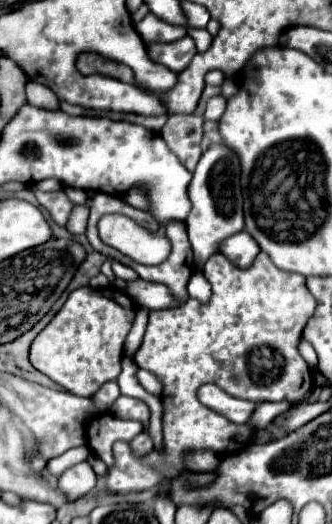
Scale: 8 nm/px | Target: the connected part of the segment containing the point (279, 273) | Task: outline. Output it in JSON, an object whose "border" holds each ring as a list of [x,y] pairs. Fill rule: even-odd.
{"border":[[[95,193],[95,197],[89,201],[89,209],[91,209],[91,215],[89,215],[87,237],[89,237],[89,243],[93,245],[93,249],[107,255],[107,257],[113,257],[113,259],[117,259],[121,263],[129,263],[131,269],[135,269],[137,273],[143,273],[143,279],[153,279],[153,281],[159,281],[159,283],[167,285],[171,289],[173,297],[179,299],[180,305],[171,309],[152,310],[149,313],[145,341],[143,341],[141,349],[137,351],[137,365],[141,369],[153,373],[159,379],[159,383],[163,385],[161,403],[163,403],[165,455],[159,455],[159,453],[151,451],[151,455],[147,459],[133,459],[133,453],[131,453],[127,443],[119,441],[119,443],[113,445],[115,463],[107,471],[107,491],[113,493],[113,495],[131,495],[131,493],[141,493],[141,491],[147,491],[147,489],[155,487],[163,477],[175,479],[177,473],[181,469],[185,469],[181,455],[187,449],[213,449],[215,453],[225,455],[241,451],[252,443],[248,442],[251,440],[252,432],[250,434],[250,429],[246,424],[232,423],[223,418],[217,411],[213,411],[213,409],[209,409],[209,407],[205,407],[205,405],[201,405],[197,401],[195,393],[203,383],[215,383],[225,393],[229,393],[229,395],[233,395],[237,399],[247,399],[247,401],[255,401],[255,403],[261,403],[261,401],[289,401],[289,403],[295,403],[295,401],[301,401],[305,397],[305,393],[309,393],[313,389],[311,369],[303,361],[303,357],[299,355],[297,343],[299,343],[299,337],[301,337],[301,311],[315,311],[315,297],[309,293],[303,275],[279,269],[267,257],[267,253],[261,251],[257,255],[255,263],[251,267],[247,267],[247,269],[235,267],[221,253],[212,255],[203,268],[203,274],[212,287],[210,302],[204,305],[196,299],[188,299],[187,285],[190,276],[194,272],[194,263],[191,245],[183,223],[169,223],[167,225],[165,235],[171,241],[171,253],[161,265],[147,267],[147,265],[135,263],[133,259],[129,259],[121,251],[105,245],[99,239],[97,221],[103,215],[121,213],[121,215],[131,217],[135,223],[139,223],[147,231],[157,231],[159,225],[155,221],[155,217],[151,217],[151,213],[135,209],[135,207],[127,205],[123,199],[119,199],[115,195],[107,195],[107,193]],[[241,371],[247,371],[247,383],[243,383]]]}

